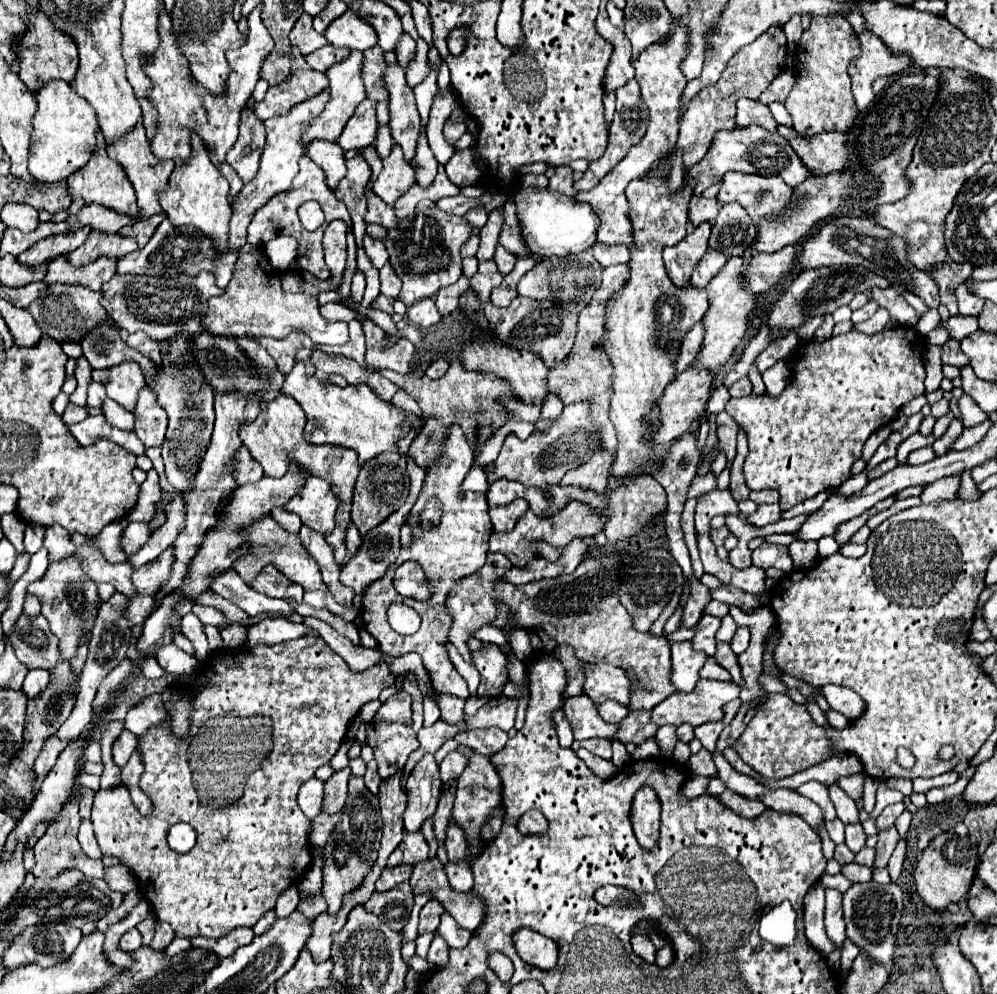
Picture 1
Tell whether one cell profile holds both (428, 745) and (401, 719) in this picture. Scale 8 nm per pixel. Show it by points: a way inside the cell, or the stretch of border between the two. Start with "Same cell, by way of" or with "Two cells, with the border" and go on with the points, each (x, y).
Two cells, with the border (403, 770), (409, 755), (419, 748), (420, 743), (416, 734)

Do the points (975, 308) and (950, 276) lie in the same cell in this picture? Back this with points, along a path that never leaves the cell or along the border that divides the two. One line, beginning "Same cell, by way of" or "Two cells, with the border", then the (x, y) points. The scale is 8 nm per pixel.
Two cells, with the border (959, 314), (957, 300), (954, 296), (954, 288), (957, 288), (959, 285), (962, 284), (967, 284)

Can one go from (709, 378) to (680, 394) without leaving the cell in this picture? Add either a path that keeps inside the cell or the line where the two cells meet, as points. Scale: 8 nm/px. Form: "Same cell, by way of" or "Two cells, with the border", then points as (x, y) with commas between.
Same cell, by way of (694, 381)

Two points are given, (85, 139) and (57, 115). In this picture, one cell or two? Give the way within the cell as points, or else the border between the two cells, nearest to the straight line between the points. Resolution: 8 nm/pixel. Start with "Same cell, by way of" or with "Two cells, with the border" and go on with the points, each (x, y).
Same cell, by way of (67, 134)

